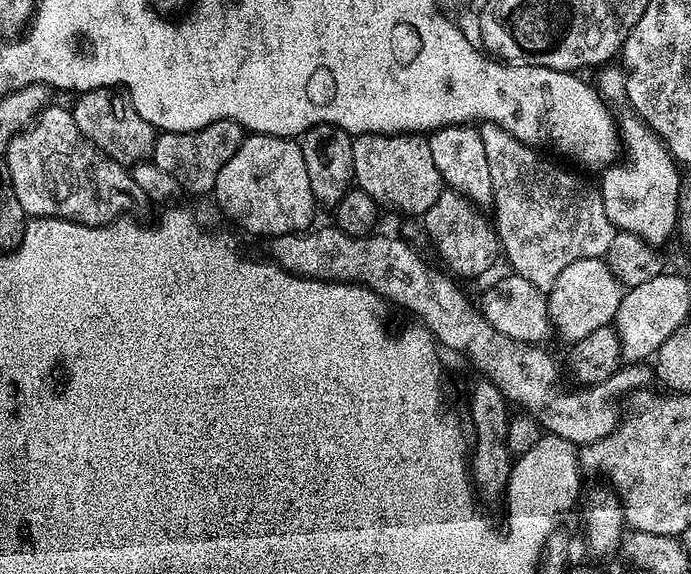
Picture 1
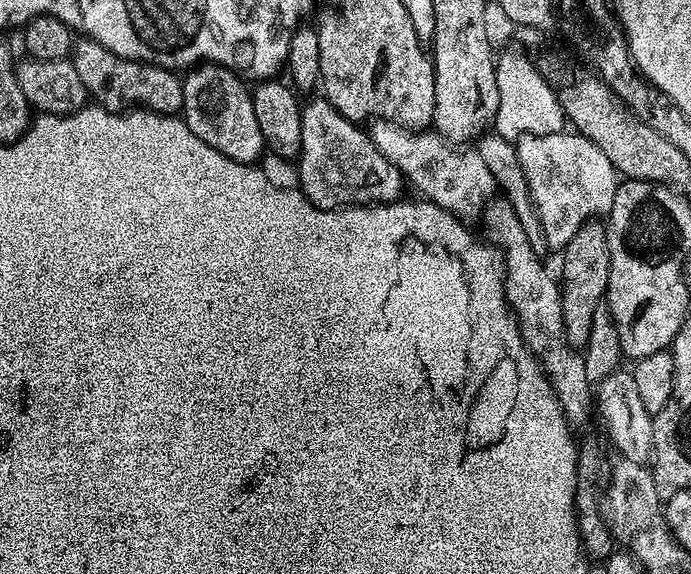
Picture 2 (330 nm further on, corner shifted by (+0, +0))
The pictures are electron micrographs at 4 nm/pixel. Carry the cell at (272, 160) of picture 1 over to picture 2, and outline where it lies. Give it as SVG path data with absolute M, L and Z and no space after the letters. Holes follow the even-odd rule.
M219 66L189 71L183 77L183 81L184 124L190 126L190 130L198 134L202 142L206 142L206 146L218 150L218 154L226 154L226 158L234 162L256 164L259 156L265 155L266 145L262 138L262 130L258 126L258 118L254 118L249 85L229 68ZM204 70L205 72L200 72Z

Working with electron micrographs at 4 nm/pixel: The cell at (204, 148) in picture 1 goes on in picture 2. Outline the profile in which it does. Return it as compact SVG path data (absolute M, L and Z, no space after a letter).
M87 38L77 39L73 43L70 59L89 97L107 112L121 113L126 106L131 106L136 110L156 112L160 116L175 116L184 107L184 81L171 68L127 60L96 40Z

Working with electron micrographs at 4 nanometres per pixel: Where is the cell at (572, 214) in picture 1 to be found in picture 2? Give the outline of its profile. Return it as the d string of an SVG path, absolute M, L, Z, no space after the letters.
M563 130L541 136L526 133L515 146L549 249L563 250L584 223L612 209L618 173L594 142L575 130Z

